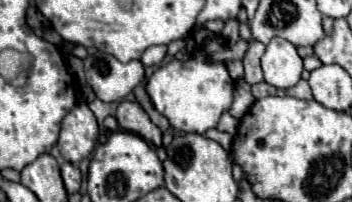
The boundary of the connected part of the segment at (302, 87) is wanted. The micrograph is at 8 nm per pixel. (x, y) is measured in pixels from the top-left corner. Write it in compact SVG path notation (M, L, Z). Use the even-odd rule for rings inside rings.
M305 80L297 82L297 86L293 86L293 88L287 88L287 90L283 90L281 94L295 96L295 98L303 98L303 100L311 100L311 98L313 98L313 94L311 94L311 88L309 88L309 84L307 84Z

